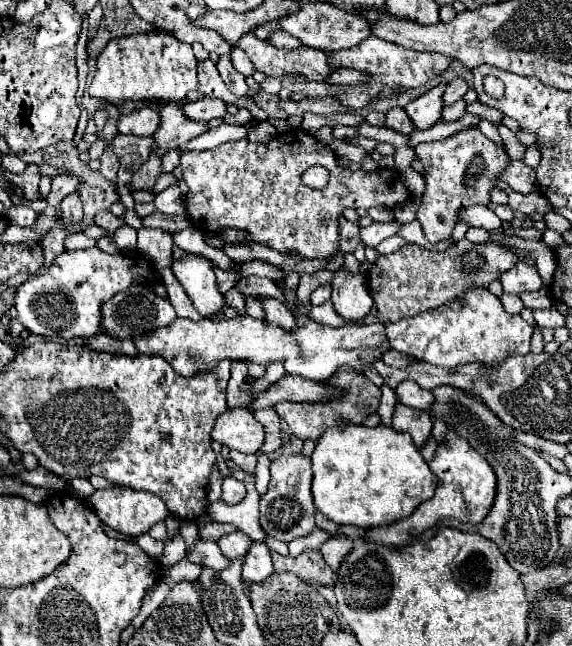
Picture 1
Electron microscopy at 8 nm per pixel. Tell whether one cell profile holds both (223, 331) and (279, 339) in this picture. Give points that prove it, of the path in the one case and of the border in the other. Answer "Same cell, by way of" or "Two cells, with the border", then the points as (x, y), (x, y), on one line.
Same cell, by way of (251, 340)

